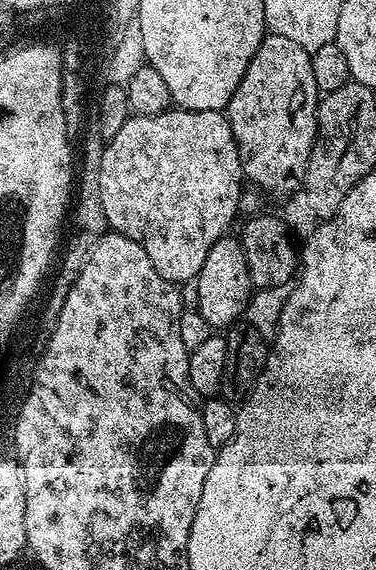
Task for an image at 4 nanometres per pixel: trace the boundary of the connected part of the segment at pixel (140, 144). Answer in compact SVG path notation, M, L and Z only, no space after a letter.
M170 109L158 115L133 115L125 122L123 129L119 129L119 133L115 133L115 137L108 139L99 165L99 201L103 205L106 224L123 237L131 237L131 241L143 245L147 257L151 257L151 265L155 265L155 269L167 281L178 285L196 280L199 269L203 269L203 261L207 261L207 253L211 253L211 245L215 245L215 241L222 239L230 230L229 226L232 225L233 218L239 215L242 190L243 172L237 142L231 133L228 118L219 111Z

